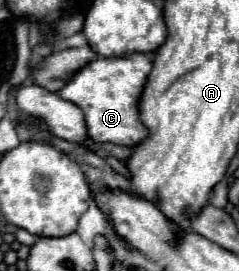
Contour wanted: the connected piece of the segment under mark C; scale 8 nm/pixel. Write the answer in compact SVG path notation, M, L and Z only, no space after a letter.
M132 53L126 57L96 57L72 75L72 79L60 89L60 97L72 101L84 111L88 137L100 143L134 147L148 135L146 127L138 119L138 99L150 69L152 61L144 53Z

